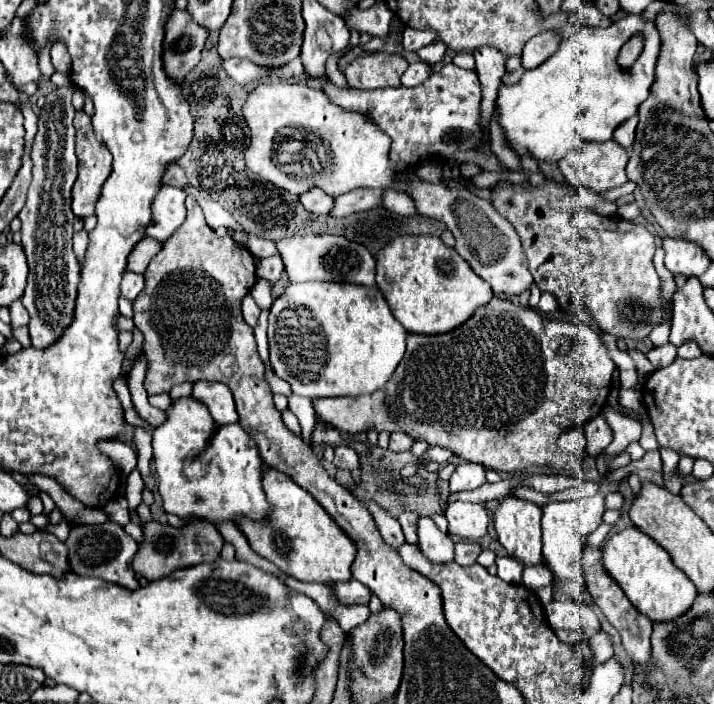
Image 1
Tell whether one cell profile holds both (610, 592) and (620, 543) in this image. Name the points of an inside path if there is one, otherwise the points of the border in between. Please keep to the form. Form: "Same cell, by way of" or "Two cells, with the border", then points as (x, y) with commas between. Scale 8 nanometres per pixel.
Two cells, with the border (601, 548), (602, 561), (606, 571), (618, 583), (620, 589), (630, 600), (630, 603), (634, 605), (635, 610), (640, 611), (643, 615)

